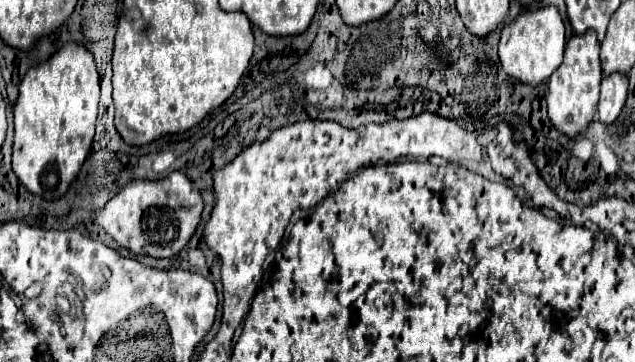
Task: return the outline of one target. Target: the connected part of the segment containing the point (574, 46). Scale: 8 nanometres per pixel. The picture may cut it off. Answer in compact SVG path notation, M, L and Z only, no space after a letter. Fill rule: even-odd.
M588 30L586 34L580 36L572 36L566 42L564 62L548 78L548 116L552 124L568 138L574 138L576 134L586 130L586 126L594 118L596 104L598 104L598 86L602 78L598 50L600 48L594 30Z

